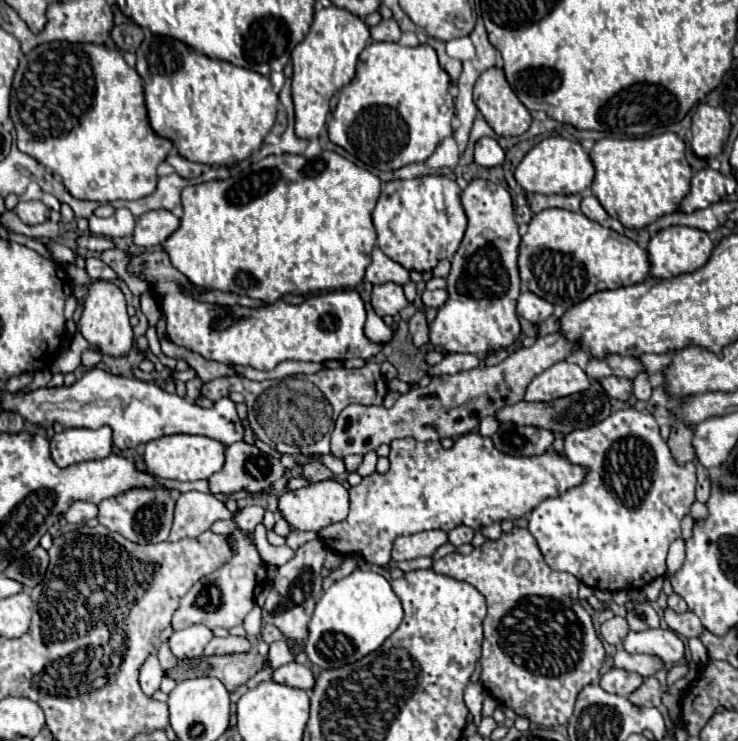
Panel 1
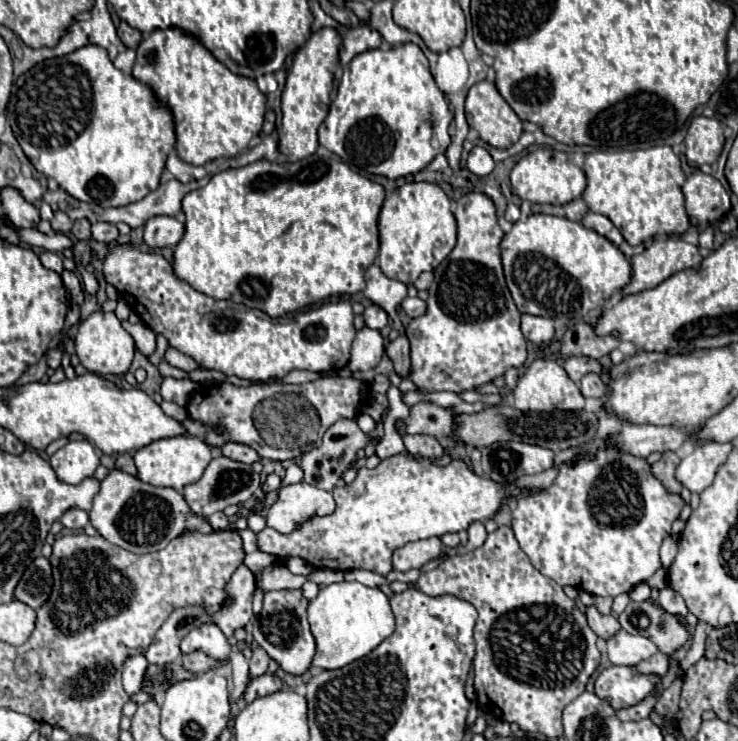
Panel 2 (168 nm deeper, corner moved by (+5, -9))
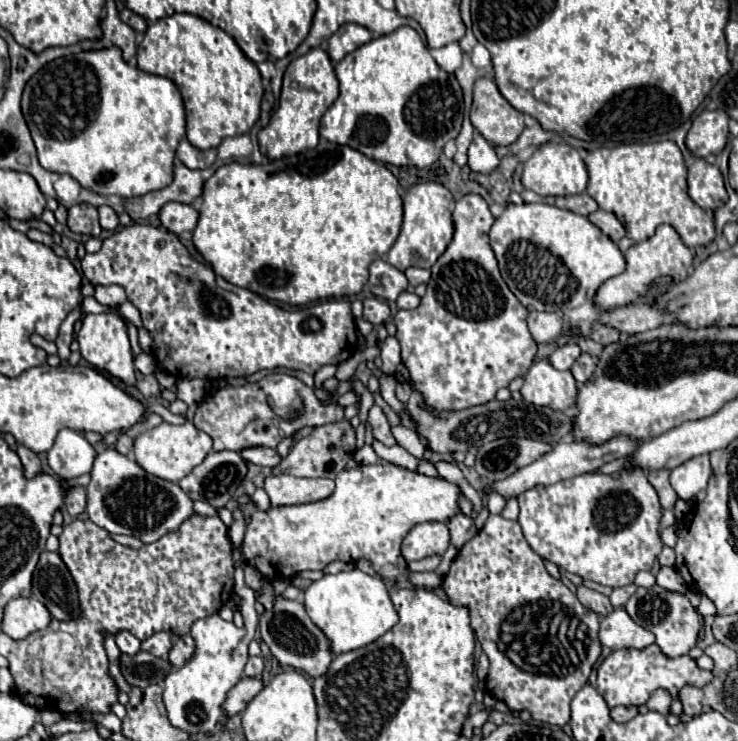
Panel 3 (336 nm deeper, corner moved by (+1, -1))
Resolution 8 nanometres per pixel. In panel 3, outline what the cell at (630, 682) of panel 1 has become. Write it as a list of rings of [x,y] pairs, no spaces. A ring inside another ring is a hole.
[[[652,643],[650,647],[644,647],[644,649],[618,649],[618,651],[612,651],[602,661],[602,665],[598,667],[598,687],[596,689],[604,697],[608,707],[616,707],[616,705],[644,705],[656,689],[666,689],[672,697],[678,697],[678,693],[684,685],[704,687],[710,681],[712,681],[712,671],[700,669],[690,655],[682,655],[682,657],[672,659],[672,657],[666,657],[656,643]]]

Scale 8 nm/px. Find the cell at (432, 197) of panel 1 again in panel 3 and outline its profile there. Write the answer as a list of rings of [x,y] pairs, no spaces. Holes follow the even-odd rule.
[[[420,183],[410,187],[408,195],[404,197],[404,223],[400,237],[392,245],[392,249],[386,255],[386,261],[396,267],[398,271],[406,271],[408,267],[424,267],[430,269],[436,259],[446,251],[446,243],[452,239],[454,223],[450,219],[450,203],[452,195],[450,191],[440,183]]]

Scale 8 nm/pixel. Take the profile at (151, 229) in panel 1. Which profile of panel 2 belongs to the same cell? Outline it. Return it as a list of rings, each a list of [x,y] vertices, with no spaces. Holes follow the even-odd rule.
[[[156,215],[144,225],[144,243],[150,249],[174,247],[184,235],[184,225],[178,219],[170,219],[168,215]]]

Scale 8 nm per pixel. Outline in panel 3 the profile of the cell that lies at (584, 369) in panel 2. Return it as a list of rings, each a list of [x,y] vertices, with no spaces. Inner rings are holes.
[[[568,343],[568,345],[558,347],[558,349],[556,349],[552,355],[548,355],[546,359],[550,361],[550,365],[552,365],[554,369],[566,371],[566,369],[572,367],[572,363],[574,363],[574,359],[576,359],[578,355],[580,355],[580,347],[574,345],[574,343]]]

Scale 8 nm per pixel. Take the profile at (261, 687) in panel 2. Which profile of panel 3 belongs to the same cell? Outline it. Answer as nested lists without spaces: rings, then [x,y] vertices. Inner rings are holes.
[[[250,677],[240,679],[240,681],[228,691],[228,695],[226,695],[226,701],[224,701],[224,705],[222,705],[224,713],[226,713],[228,717],[234,717],[236,713],[244,711],[246,705],[248,705],[248,701],[250,701],[260,689],[262,689],[262,681],[260,681],[260,679],[250,679]]]

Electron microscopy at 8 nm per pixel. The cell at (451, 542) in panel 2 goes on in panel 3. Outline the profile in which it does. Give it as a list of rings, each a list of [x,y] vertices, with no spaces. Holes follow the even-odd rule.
[[[456,513],[450,521],[448,521],[448,529],[450,529],[450,535],[452,535],[452,545],[460,551],[460,547],[464,543],[468,543],[474,535],[476,535],[476,527],[474,527],[474,521],[472,517],[464,515],[464,513]]]

